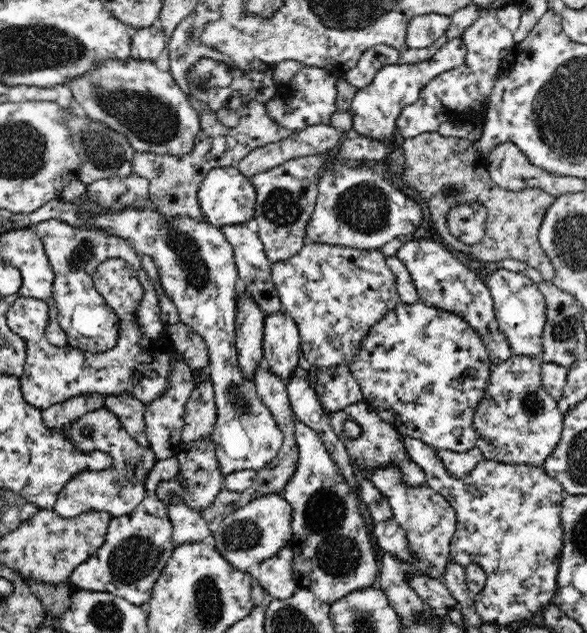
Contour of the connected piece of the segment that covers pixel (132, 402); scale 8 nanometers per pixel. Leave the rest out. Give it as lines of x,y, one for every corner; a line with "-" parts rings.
122,393
119,395
105,395
104,406
117,416
129,435
141,446
149,446
145,432
145,404
141,404
141,401
133,399
127,393

